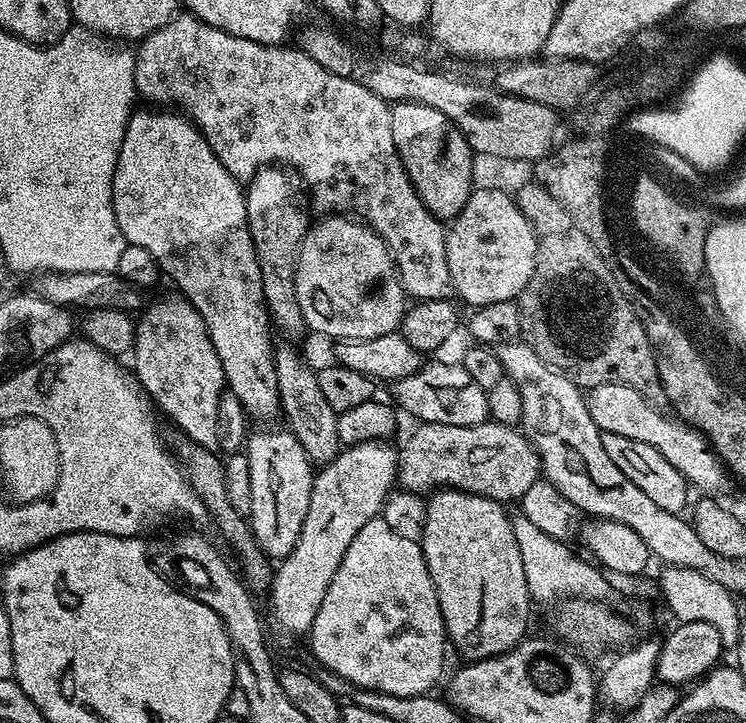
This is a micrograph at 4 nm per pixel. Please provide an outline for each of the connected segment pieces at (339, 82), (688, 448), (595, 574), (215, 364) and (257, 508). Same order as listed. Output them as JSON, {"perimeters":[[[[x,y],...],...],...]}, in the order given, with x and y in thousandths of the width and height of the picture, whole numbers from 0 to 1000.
{"perimeters":[[[[241,19],[223,36],[206,41],[206,47],[201,47],[186,57],[185,65],[181,68],[180,113],[182,115],[182,130],[189,140],[193,137],[193,141],[204,147],[235,145],[245,159],[261,172],[267,183],[276,191],[276,196],[282,196],[282,207],[287,207],[292,224],[298,224],[298,230],[303,230],[303,235],[308,235],[308,241],[315,249],[323,252],[338,249],[346,234],[361,230],[379,230],[398,238],[408,249],[408,259],[416,272],[417,286],[422,292],[425,288],[429,296],[471,296],[509,325],[512,335],[520,343],[520,350],[525,353],[525,361],[531,365],[531,376],[536,380],[536,393],[554,416],[606,415],[609,400],[603,385],[603,368],[598,368],[598,335],[595,333],[598,315],[591,306],[586,304],[584,297],[570,285],[566,274],[560,274],[560,268],[534,219],[534,207],[528,202],[528,185],[523,176],[525,152],[521,140],[507,136],[507,130],[496,130],[496,124],[491,124],[491,119],[480,119],[480,113],[475,113],[469,108],[442,102],[442,97],[437,97],[437,91],[426,91],[426,86],[421,86],[421,80],[416,80],[401,65],[386,65],[374,61],[347,61],[339,55],[319,53],[314,47],[303,47],[303,41],[292,41],[287,36],[271,30],[264,22]]],[[[808,531],[787,538],[786,552],[791,578],[796,578],[796,589],[808,598],[834,602],[853,611],[866,613],[882,622],[906,650],[912,651],[929,676],[940,675],[940,682],[960,683],[975,664],[977,654],[948,606],[933,592],[926,592],[916,581],[895,570],[883,570],[855,545],[850,535],[834,531]]],[[[698,711],[688,718],[686,732],[689,744],[694,744],[694,761],[700,766],[700,783],[705,788],[705,811],[720,837],[735,835],[745,828],[749,831],[752,827],[800,833],[815,833],[815,828],[822,827],[822,813],[808,799],[806,787],[798,779],[771,769],[755,746],[745,746],[737,739],[728,737]]],[[[232,407],[232,409],[220,409],[216,415],[209,415],[197,422],[186,433],[185,441],[182,443],[182,480],[177,483],[174,488],[174,498],[182,502],[182,509],[180,508],[180,519],[197,552],[208,559],[208,563],[221,570],[239,591],[243,592],[245,602],[253,609],[259,609],[265,617],[272,620],[288,621],[292,615],[292,556],[295,555],[295,546],[303,539],[303,533],[300,528],[300,513],[298,512],[298,501],[292,495],[292,490],[287,484],[287,473],[282,467],[279,461],[279,452],[276,445],[271,440],[271,434],[265,434],[265,429],[261,423],[251,415],[249,411],[240,407]]],[[[374,591],[339,596],[330,609],[335,639],[335,725],[346,757],[370,777],[394,761],[399,739],[405,739],[405,722],[410,722],[410,705],[416,705],[421,657],[421,643],[410,622],[405,622],[405,611],[385,591]]]]}

